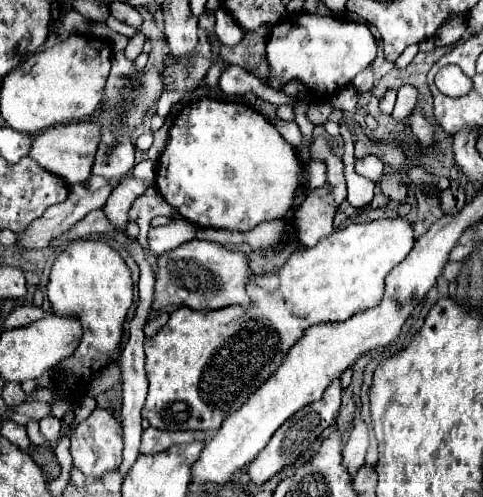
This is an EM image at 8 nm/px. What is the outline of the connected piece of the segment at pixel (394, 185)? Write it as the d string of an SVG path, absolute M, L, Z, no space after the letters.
M383 175L379 187L381 193L391 201L403 201L407 197L407 185L403 183L401 175Z

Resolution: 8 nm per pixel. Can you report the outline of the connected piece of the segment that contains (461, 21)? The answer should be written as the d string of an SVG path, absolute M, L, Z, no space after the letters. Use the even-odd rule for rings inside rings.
M461 15L445 21L443 27L441 27L441 29L435 33L435 37L433 37L433 39L435 39L435 45L437 45L437 47L447 47L447 45L457 43L457 41L463 37L465 29L467 29L465 17L461 17Z

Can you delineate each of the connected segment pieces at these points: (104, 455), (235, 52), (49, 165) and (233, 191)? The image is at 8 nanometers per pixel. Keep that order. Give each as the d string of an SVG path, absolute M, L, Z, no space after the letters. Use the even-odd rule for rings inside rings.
M97 407L85 421L77 423L77 427L71 433L73 465L81 469L87 475L87 479L97 479L103 477L107 471L117 469L121 465L121 451L123 451L121 425L113 419L113 415L107 409Z
M261 27L257 31L247 31L235 47L221 45L219 57L225 63L235 63L247 69L249 73L253 73L263 81L267 77L267 63L261 57L263 57L263 43L267 39L267 31L269 31L267 27Z
M79 121L79 123L69 123L69 125L57 125L49 127L47 131L39 133L33 141L33 147L29 155L47 171L53 175L65 179L65 183L83 183L85 179L91 177L91 167L95 159L97 145L101 141L101 129L97 127L95 121Z
M203 97L185 105L175 117L167 147L159 157L157 189L163 199L193 225L245 233L263 221L285 219L291 213L295 193L301 187L299 175L303 167L295 147L291 147L275 125L253 107Z

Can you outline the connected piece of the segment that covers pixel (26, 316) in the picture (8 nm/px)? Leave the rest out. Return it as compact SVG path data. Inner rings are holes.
M21 305L21 307L15 307L13 313L7 317L7 327L9 329L13 329L13 327L25 327L25 325L31 325L33 321L37 321L41 317L43 317L43 309L41 307Z

